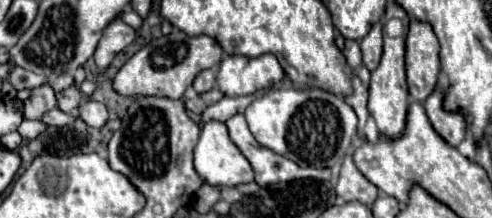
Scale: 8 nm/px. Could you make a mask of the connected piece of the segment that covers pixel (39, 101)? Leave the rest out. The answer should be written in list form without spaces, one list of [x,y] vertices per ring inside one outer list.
[[[40,85],[32,89],[32,95],[24,101],[24,117],[26,119],[42,119],[42,115],[50,109],[58,107],[56,95],[50,85]]]

